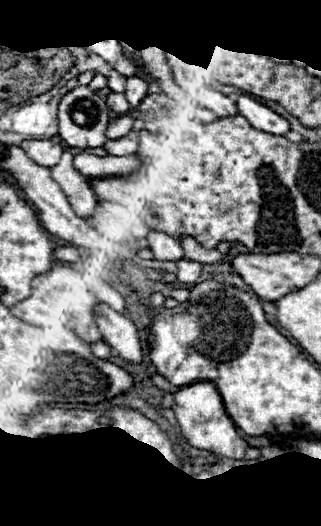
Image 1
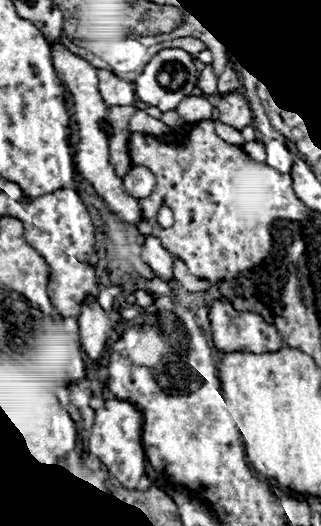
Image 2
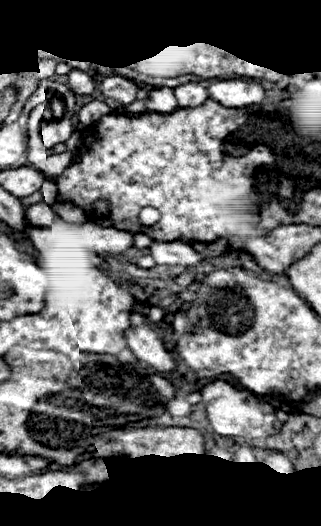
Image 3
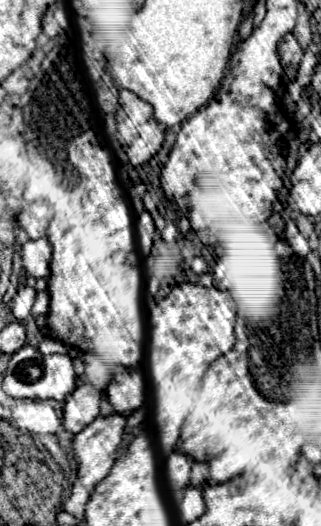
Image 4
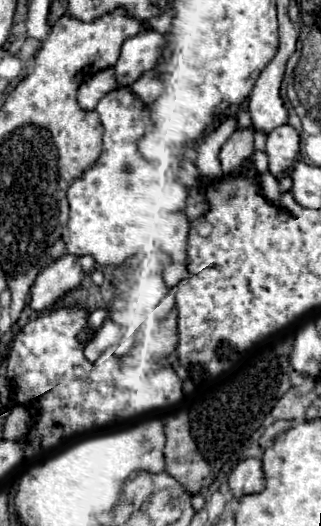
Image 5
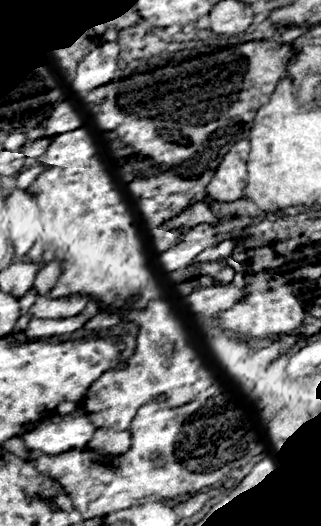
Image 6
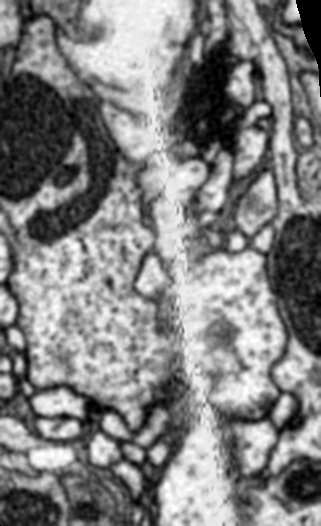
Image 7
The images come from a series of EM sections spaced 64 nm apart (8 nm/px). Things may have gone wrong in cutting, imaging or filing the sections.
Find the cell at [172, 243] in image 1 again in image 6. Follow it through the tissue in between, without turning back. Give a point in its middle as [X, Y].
[183, 254]

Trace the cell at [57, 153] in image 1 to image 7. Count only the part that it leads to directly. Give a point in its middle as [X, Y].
[104, 451]

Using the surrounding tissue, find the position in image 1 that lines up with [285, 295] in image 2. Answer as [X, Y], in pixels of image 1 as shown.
[303, 222]

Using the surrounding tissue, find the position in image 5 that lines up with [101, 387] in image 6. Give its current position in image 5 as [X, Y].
[145, 120]

